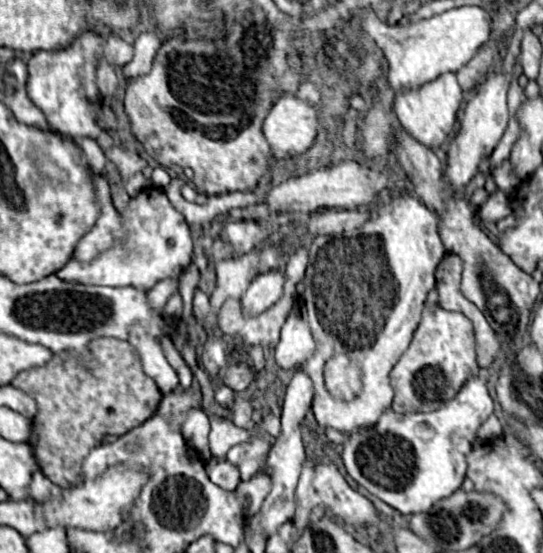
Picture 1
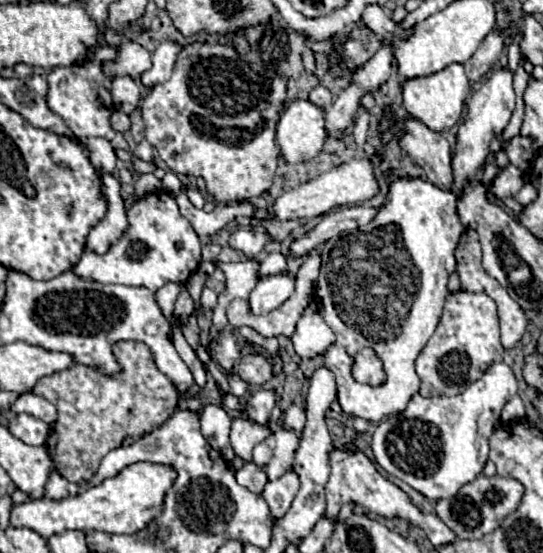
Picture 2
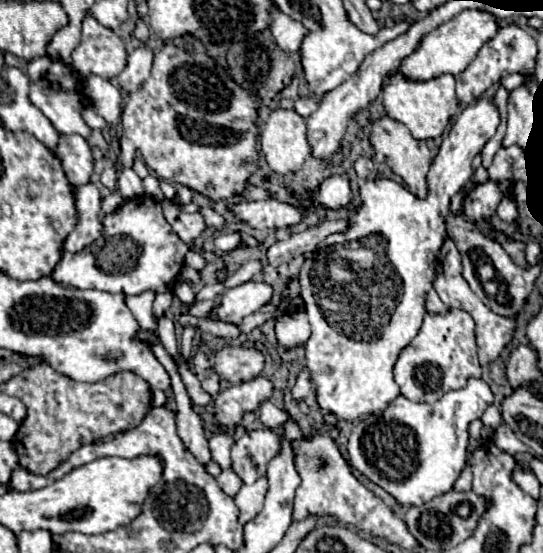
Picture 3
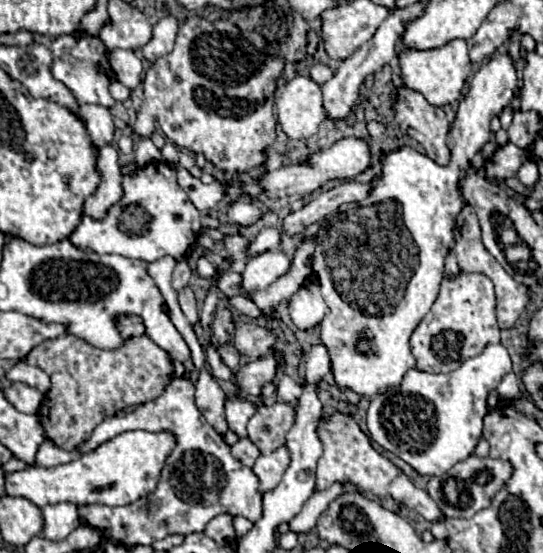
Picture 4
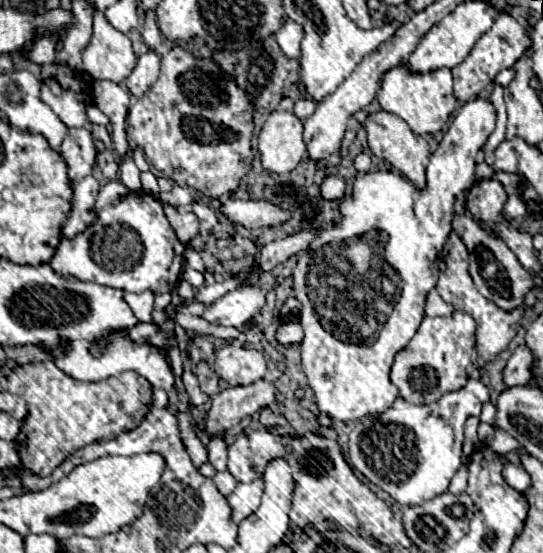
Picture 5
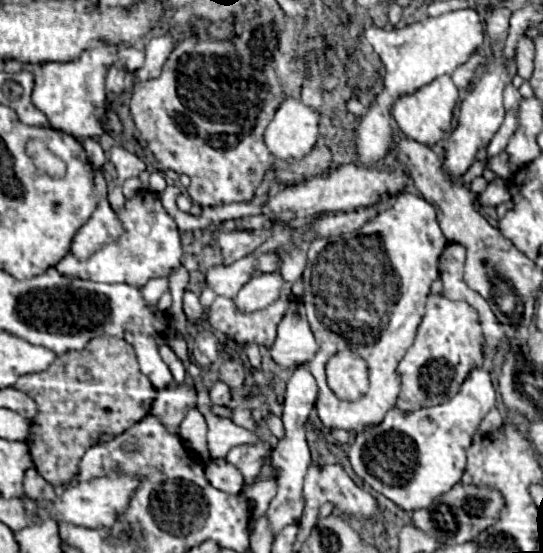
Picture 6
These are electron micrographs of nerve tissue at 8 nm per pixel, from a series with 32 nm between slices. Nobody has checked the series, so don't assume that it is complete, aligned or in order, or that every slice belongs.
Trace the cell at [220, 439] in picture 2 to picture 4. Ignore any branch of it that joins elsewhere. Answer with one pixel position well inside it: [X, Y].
[211, 399]

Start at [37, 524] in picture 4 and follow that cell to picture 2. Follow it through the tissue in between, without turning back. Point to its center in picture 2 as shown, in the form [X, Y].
[26, 551]

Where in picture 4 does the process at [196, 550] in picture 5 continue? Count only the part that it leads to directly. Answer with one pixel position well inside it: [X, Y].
[222, 530]

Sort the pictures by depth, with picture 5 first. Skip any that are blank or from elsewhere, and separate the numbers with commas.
5, 3, 4, 2, 1, 6

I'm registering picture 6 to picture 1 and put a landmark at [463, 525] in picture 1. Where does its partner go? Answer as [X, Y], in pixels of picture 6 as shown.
[460, 520]

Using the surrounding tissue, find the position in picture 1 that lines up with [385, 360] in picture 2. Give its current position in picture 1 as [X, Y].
[358, 369]

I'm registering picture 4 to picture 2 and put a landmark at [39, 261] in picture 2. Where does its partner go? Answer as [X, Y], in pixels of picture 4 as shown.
[37, 229]

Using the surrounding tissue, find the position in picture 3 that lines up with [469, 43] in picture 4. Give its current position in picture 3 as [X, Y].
[458, 80]

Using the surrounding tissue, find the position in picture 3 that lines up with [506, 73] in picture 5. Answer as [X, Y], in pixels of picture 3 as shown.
[509, 79]

